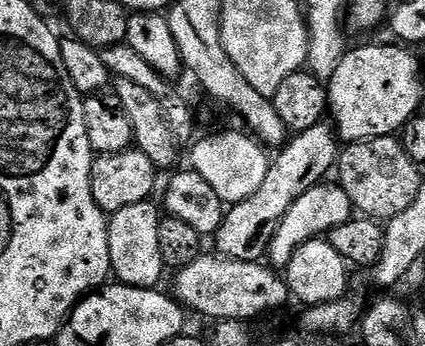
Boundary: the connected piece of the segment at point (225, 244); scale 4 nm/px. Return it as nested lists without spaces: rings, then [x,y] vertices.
[[[323,122],[312,126],[312,130],[293,133],[277,149],[275,156],[278,157],[274,156],[269,161],[269,168],[260,188],[251,197],[229,205],[216,233],[217,251],[230,260],[261,261],[267,255],[270,240],[276,234],[277,226],[288,213],[289,207],[302,194],[323,183],[329,177],[326,176],[329,172],[331,175],[335,171],[339,151],[338,133],[329,123]]]

